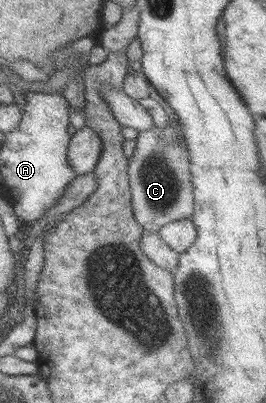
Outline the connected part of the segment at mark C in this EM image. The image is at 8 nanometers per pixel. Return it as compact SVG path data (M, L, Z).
M166 122L160 130L155 125L148 130L138 131L134 138L134 154L127 159L127 176L131 209L135 221L144 232L156 233L164 225L184 218L192 218L194 196L190 183L188 150L184 143L182 124Z

